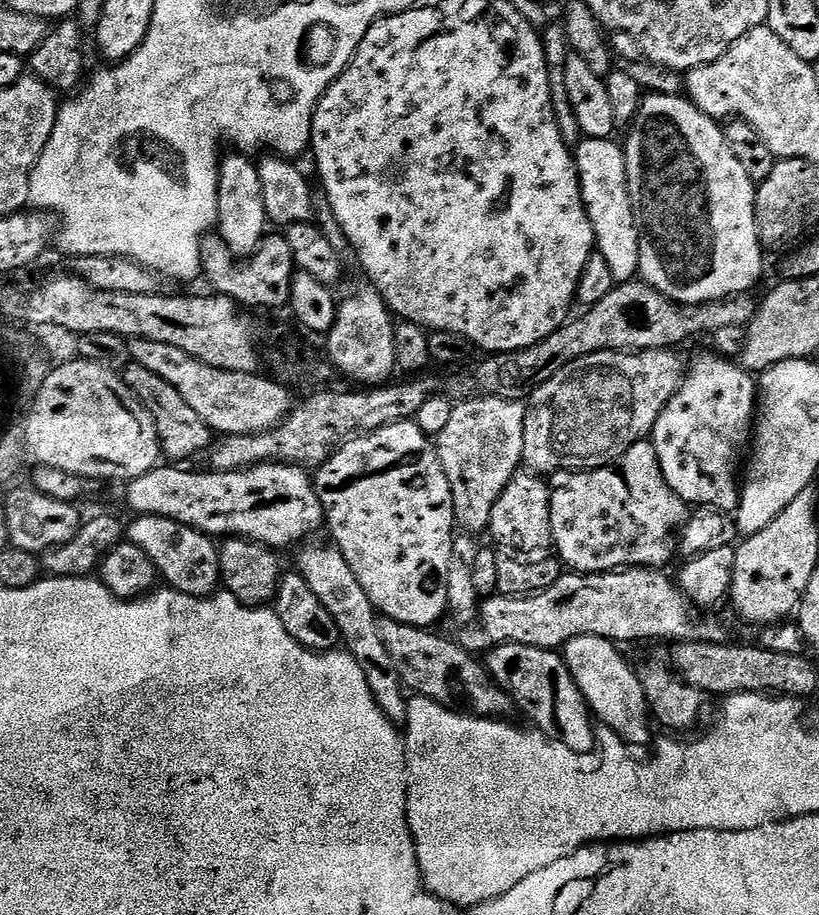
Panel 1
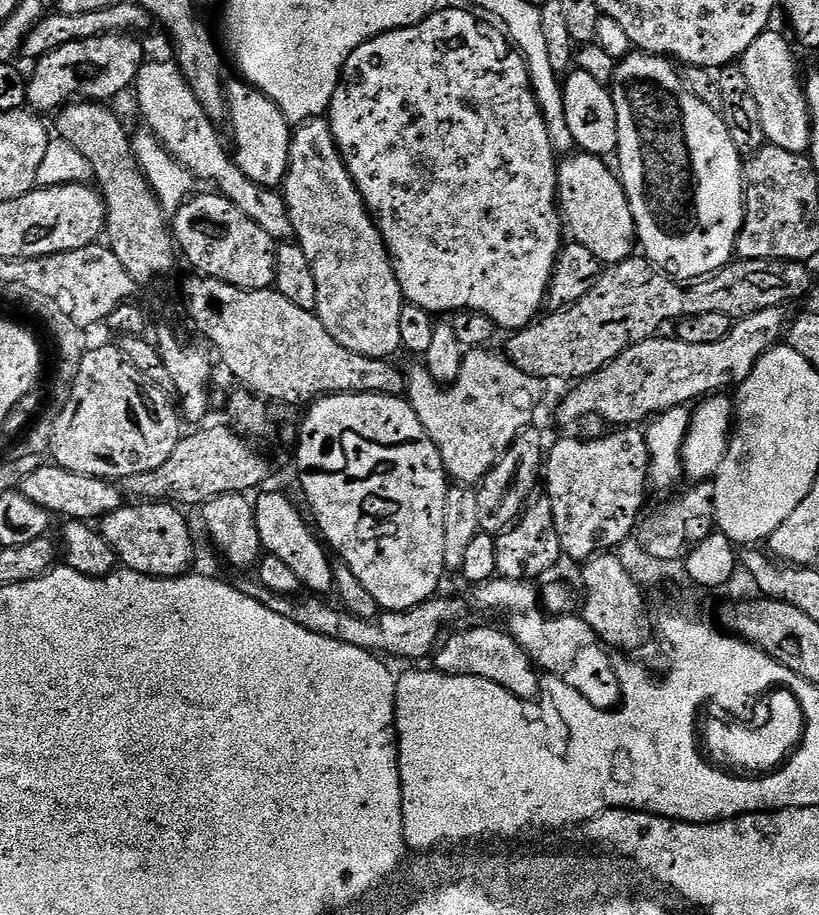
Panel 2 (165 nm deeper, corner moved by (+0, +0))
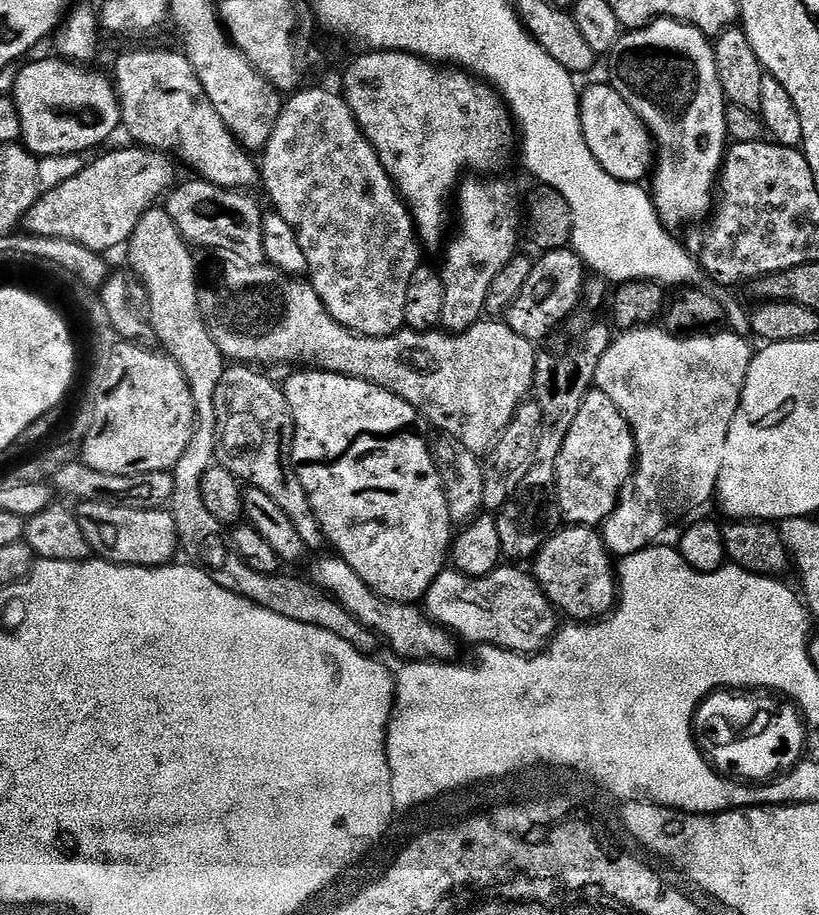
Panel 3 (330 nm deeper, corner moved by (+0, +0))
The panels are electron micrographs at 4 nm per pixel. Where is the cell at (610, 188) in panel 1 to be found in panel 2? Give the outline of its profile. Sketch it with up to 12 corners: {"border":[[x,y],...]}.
{"border":[[565,157],[558,204],[571,239],[601,265],[636,250],[619,175],[603,157]]}

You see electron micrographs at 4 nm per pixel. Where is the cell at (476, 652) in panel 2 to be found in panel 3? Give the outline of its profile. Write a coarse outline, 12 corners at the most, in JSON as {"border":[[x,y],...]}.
{"border":[[340,557],[306,574],[403,661],[448,662],[456,642],[415,603],[378,595]]}

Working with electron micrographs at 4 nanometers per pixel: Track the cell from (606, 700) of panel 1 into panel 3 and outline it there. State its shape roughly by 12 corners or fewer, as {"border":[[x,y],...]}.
{"border":[[523,567],[440,572],[423,611],[453,637],[521,654],[558,631]]}

